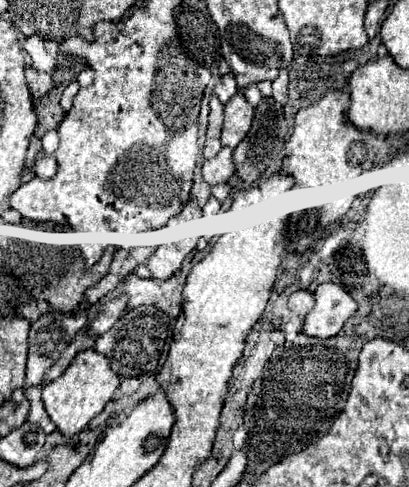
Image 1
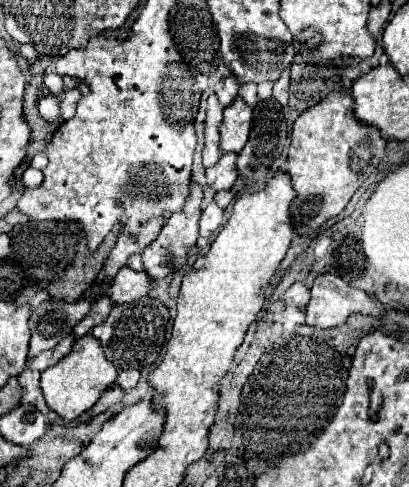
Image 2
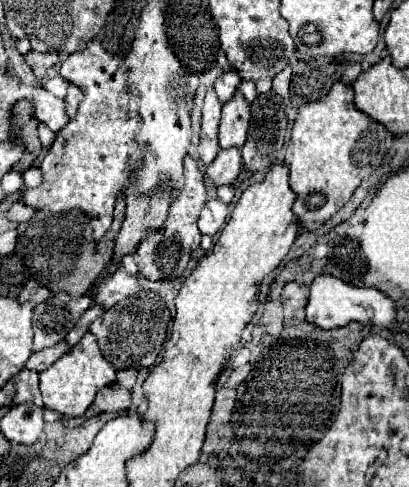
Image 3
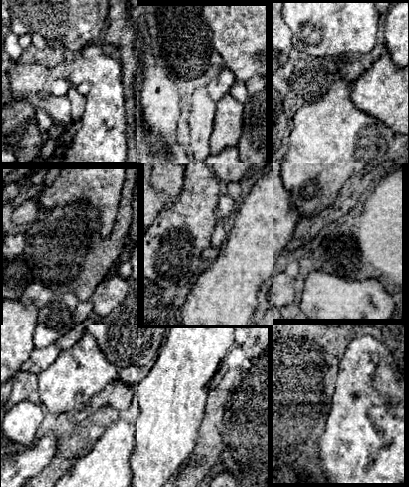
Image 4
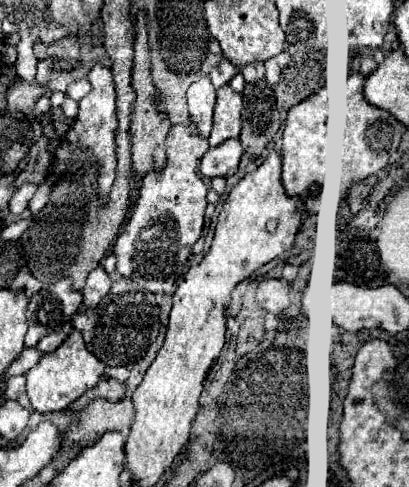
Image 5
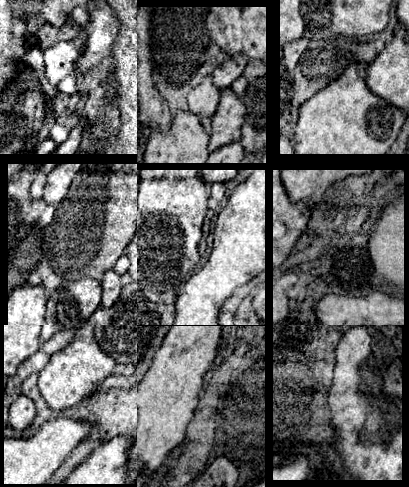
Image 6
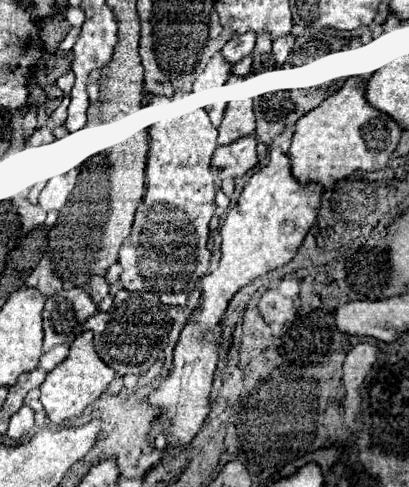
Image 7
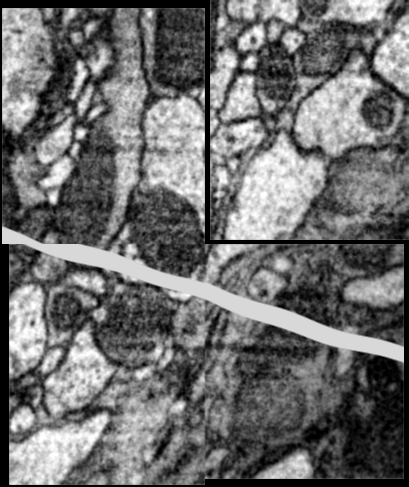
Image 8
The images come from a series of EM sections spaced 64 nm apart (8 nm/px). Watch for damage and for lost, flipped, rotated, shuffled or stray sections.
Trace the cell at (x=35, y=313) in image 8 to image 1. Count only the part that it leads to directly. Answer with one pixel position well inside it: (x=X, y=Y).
(x=3, y=368)

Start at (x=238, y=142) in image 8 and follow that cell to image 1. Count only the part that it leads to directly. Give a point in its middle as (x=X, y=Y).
(x=217, y=171)

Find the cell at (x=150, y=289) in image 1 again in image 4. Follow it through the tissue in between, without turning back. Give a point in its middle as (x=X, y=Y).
(x=111, y=293)

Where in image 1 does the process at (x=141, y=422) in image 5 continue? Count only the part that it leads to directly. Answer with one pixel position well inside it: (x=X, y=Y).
(x=225, y=292)

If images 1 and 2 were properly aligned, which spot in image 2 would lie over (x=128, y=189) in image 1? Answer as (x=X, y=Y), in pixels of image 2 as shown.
(x=129, y=195)

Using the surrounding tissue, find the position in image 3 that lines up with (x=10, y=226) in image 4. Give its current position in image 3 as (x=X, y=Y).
(x=8, y=220)

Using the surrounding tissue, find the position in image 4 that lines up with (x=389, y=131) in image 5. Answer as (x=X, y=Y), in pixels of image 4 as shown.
(x=380, y=133)

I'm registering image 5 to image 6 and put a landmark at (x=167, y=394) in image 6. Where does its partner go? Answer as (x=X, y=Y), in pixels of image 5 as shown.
(x=168, y=393)

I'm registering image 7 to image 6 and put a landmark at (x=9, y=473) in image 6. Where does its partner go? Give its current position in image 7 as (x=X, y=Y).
(x=10, y=485)

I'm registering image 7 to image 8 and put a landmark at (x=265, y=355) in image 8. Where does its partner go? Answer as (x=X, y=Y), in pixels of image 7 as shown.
(x=277, y=364)

